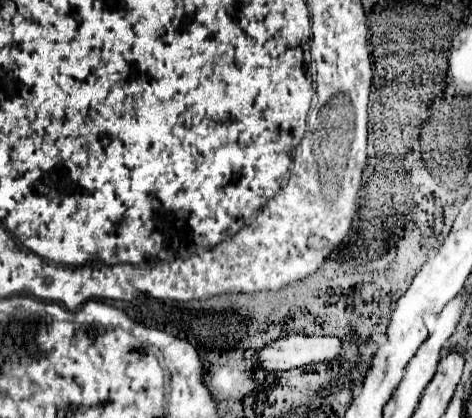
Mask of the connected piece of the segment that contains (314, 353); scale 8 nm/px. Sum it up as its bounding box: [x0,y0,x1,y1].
[247,335,341,371]

